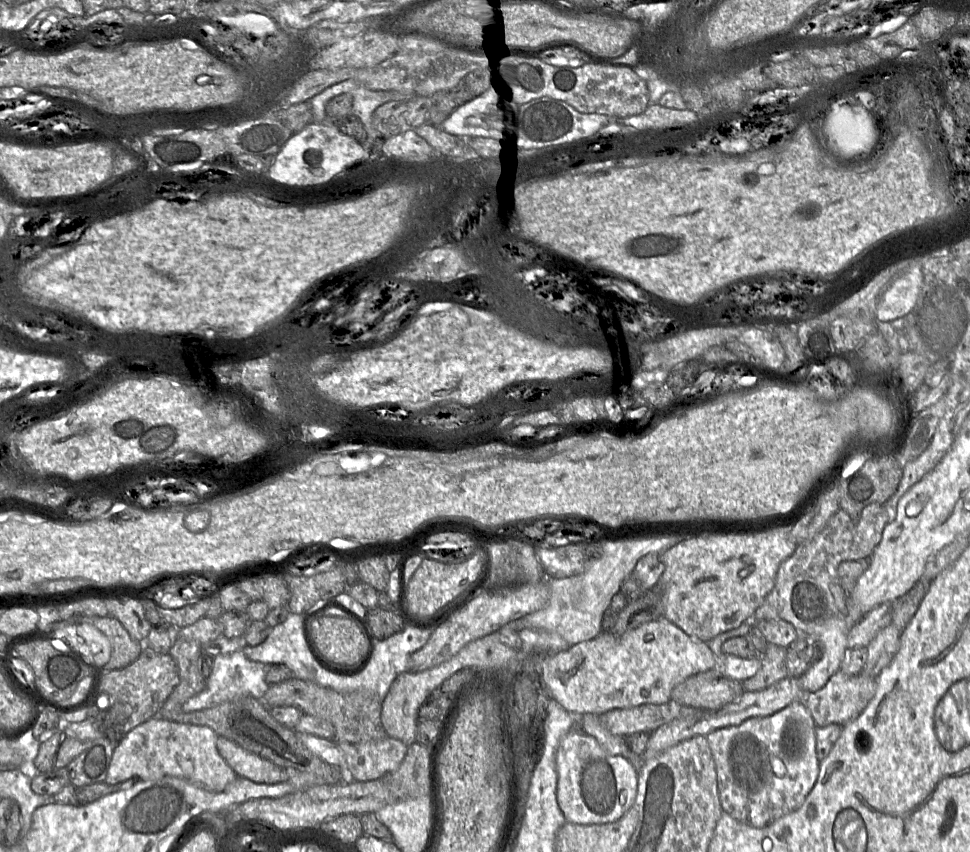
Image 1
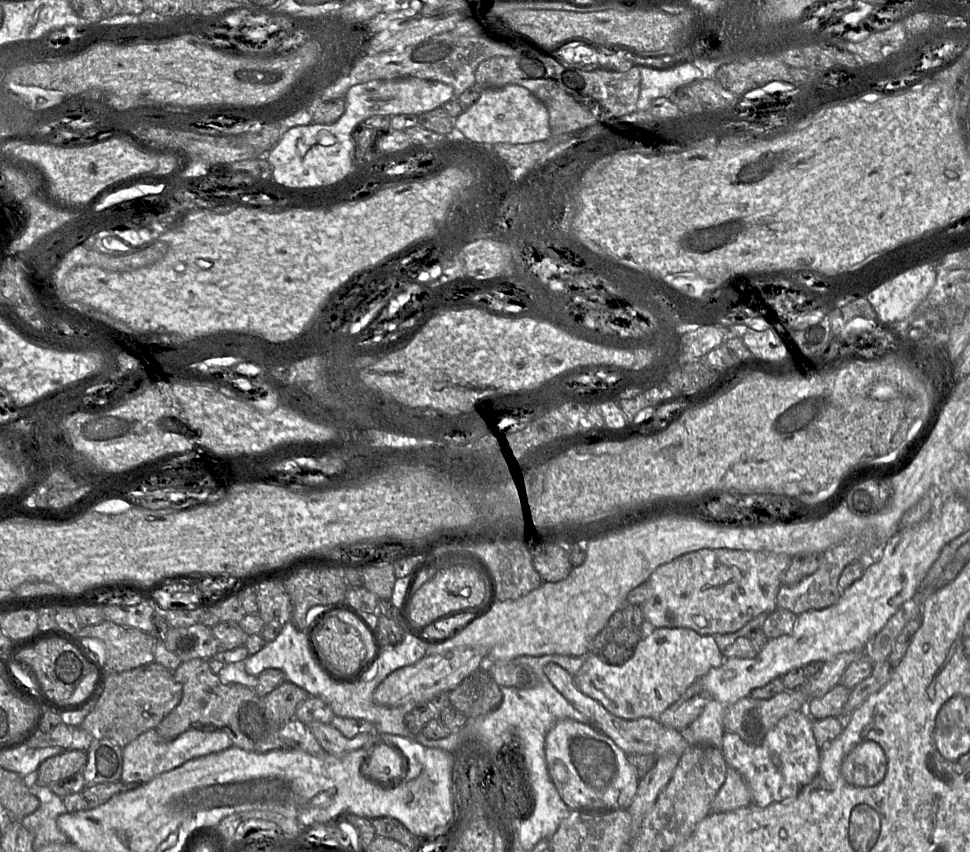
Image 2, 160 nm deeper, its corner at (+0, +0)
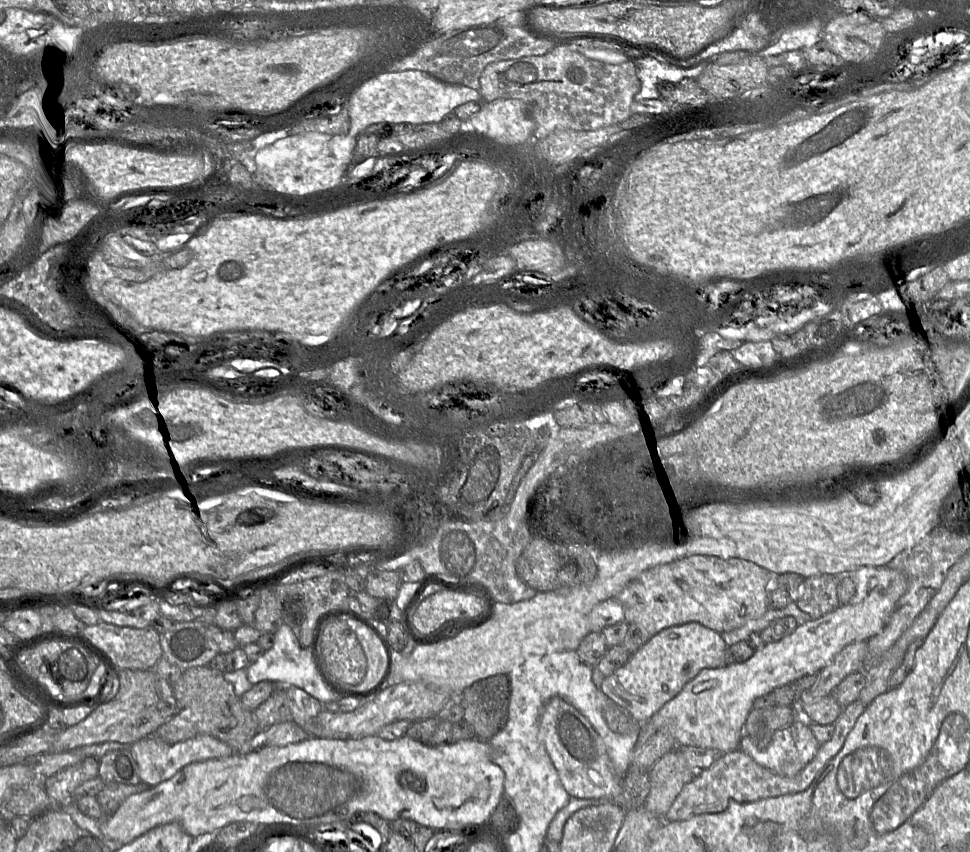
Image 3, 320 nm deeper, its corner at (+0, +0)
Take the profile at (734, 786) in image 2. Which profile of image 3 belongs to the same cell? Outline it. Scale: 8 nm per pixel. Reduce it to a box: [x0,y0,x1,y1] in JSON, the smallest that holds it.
[663,699,866,822]

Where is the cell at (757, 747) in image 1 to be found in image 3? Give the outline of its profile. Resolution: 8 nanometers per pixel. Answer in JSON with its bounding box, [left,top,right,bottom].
[739,720,820,777]

